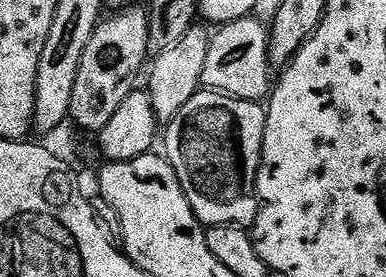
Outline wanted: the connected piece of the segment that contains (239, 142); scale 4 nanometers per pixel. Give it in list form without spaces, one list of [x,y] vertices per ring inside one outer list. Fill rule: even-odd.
[[[201,89],[167,124],[168,136],[164,139],[164,151],[168,164],[174,169],[186,193],[186,201],[196,214],[196,220],[205,228],[227,227],[235,225],[251,228],[256,221],[260,200],[256,197],[256,174],[260,168],[262,145],[264,144],[265,108],[260,103],[251,103],[245,99],[232,99],[221,95],[219,91]]]

